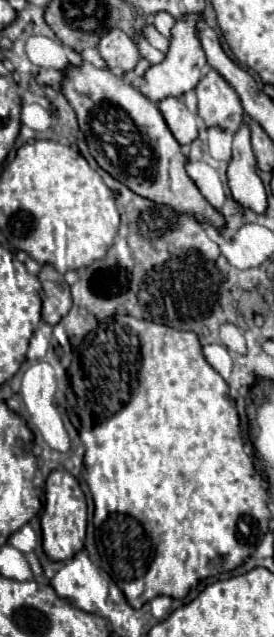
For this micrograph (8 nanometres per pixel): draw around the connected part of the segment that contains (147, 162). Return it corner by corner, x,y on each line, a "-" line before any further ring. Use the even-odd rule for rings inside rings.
83,61
81,65
69,63
61,81
61,91
77,113
79,129
85,135
89,153
101,169
119,179
139,197
167,205
179,213
201,215
203,221
217,231
225,227
223,215
201,195
187,175
187,157
181,153
181,145
171,135
157,103
149,101
133,85
125,85
125,81
111,69
97,69
89,61

